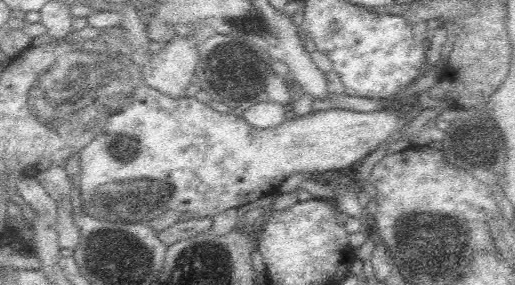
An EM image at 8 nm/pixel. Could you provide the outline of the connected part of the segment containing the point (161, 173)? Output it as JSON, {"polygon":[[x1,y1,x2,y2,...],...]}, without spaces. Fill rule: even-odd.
{"polygon":[[139,84,134,90,133,102,119,114,113,114,105,132,103,134,97,134,88,145,85,145,85,149,81,150,78,154,80,162,80,191,79,196,82,199,83,213,85,215,95,217,97,219,114,222,119,221,122,223,140,223,148,224,153,218,157,218,166,211,175,211,182,217,190,215,192,218,205,219,208,217,214,217,219,214,223,214,226,210,231,208,239,208,240,206,249,205,251,202,257,202,259,198,270,196,273,192,278,190,281,182,293,174,315,174,315,172,327,172,327,170,347,170,347,168,357,168,359,162,367,157,369,153,372,153,379,147,384,147,397,132,403,132,406,130,408,121,405,116,401,116,398,112,391,112,387,107,383,110,377,110,375,112,354,112,351,110,339,110,339,108,319,108,316,106,306,116,299,116,292,119,285,119,283,124,275,126,275,128,255,128,255,126,249,126,245,122,243,116,237,116,235,114,225,114,225,112,217,112,213,108,209,108,207,104,203,104,200,100,197,100,195,96,181,96,181,98,174,98,169,94,162,94,159,90]]}

